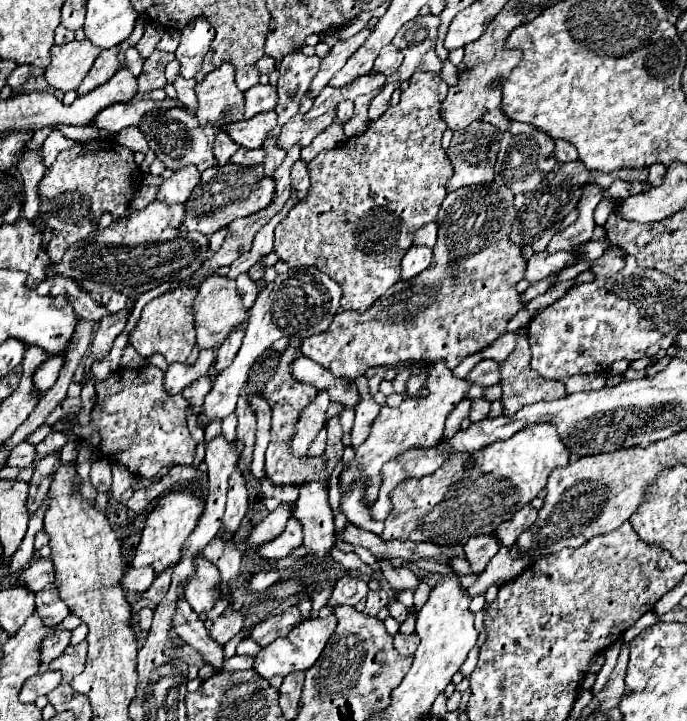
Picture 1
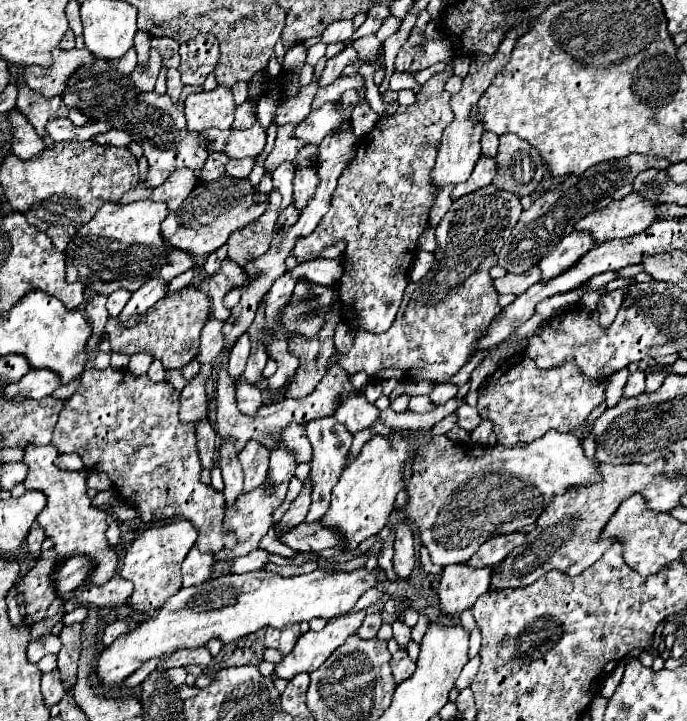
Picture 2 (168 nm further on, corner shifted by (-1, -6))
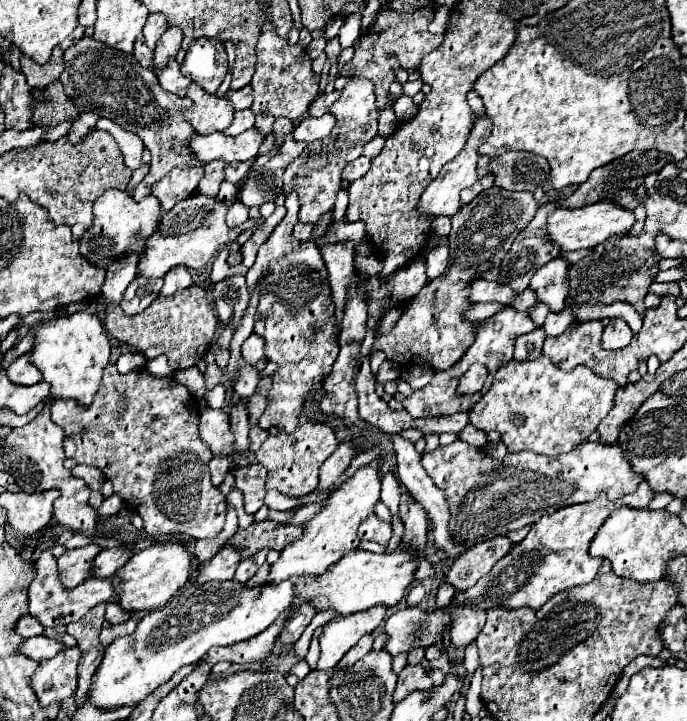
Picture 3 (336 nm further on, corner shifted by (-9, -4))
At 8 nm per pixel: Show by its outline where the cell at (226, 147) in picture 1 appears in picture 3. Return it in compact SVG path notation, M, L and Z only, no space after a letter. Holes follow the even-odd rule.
M211 161L205 165L205 175L203 179L199 181L199 187L197 191L201 195L207 195L207 197L217 197L217 191L219 191L219 185L223 183L223 163L221 161Z

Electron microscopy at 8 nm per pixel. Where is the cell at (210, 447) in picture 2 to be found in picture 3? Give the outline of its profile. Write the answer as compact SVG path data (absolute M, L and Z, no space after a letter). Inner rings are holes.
M213 457L211 463L209 463L209 469L211 469L211 481L215 487L221 487L221 483L225 481L225 475L229 473L229 463L221 457Z

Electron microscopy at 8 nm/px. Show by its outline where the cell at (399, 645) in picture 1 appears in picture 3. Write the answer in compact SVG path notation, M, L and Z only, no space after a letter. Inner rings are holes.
M407 665L397 679L397 689L393 693L393 703L397 705L413 691L429 691L433 689L433 681L421 665Z

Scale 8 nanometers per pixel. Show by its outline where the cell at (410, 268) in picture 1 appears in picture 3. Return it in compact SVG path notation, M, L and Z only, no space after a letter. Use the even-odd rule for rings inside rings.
M441 245L441 247L435 247L433 251L429 251L427 257L425 257L427 277L435 279L435 277L443 275L445 269L447 269L447 259L449 259L449 247L447 245Z

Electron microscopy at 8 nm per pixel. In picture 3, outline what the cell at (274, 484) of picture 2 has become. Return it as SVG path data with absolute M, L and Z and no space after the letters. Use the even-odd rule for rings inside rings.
M225 547L221 553L217 553L207 565L201 567L195 585L205 585L209 581L227 581L233 579L233 573L239 565L239 551L235 547Z

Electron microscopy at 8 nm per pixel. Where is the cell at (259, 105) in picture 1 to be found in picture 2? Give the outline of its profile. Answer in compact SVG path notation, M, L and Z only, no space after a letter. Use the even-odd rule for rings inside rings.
M245 101L243 105L237 107L235 121L233 121L235 129L249 129L255 121L257 121L257 111L255 111L253 101Z

